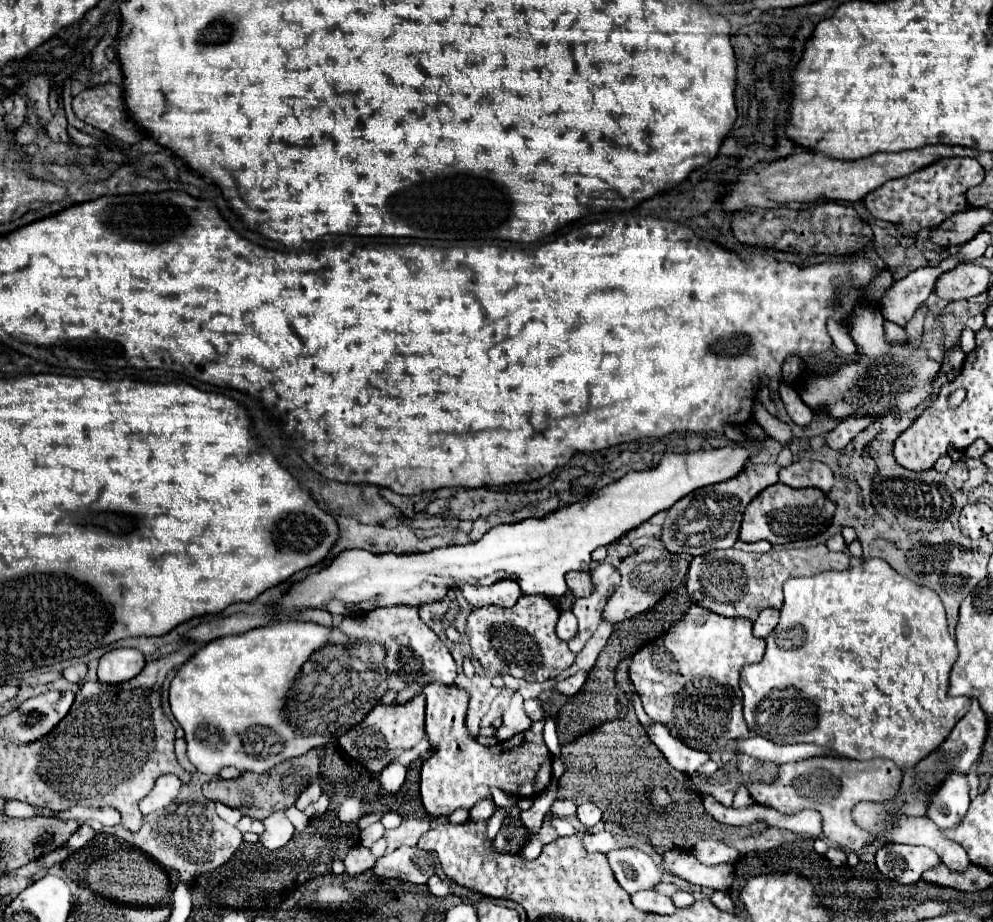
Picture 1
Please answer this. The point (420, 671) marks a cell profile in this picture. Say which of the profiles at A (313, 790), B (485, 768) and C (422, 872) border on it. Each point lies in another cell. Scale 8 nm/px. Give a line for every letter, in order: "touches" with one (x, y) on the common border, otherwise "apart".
A: apart
B: touches (439, 682)
C: apart

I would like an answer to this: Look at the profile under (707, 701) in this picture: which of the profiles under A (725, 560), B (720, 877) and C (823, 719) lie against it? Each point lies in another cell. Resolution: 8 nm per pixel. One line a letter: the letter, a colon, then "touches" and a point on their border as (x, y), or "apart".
A: touches (720, 613)
B: apart
C: touches (741, 688)

